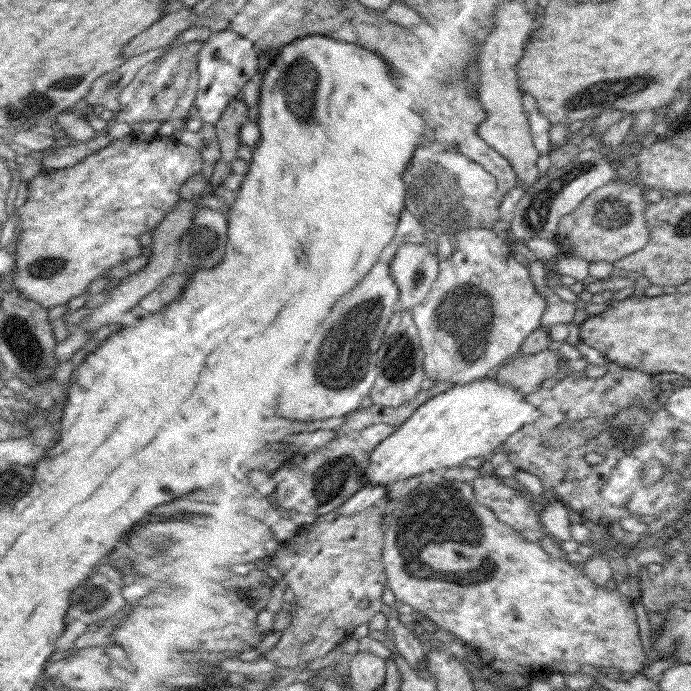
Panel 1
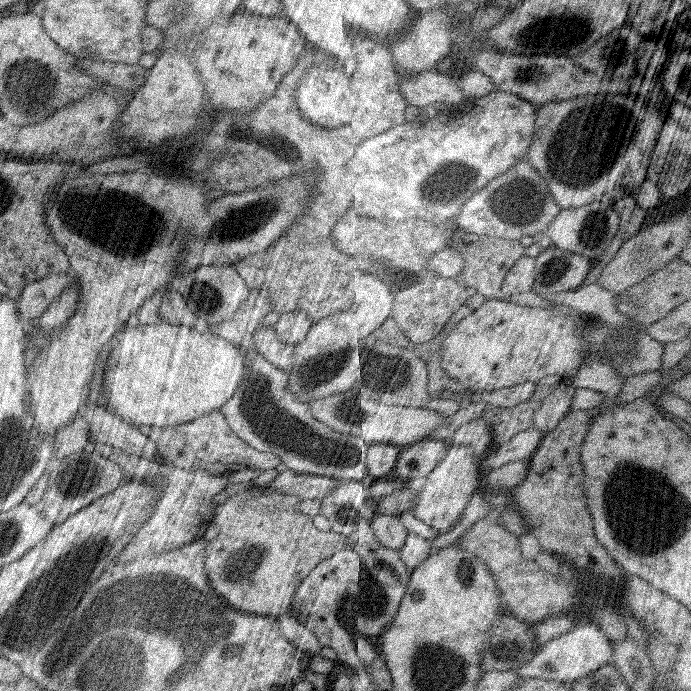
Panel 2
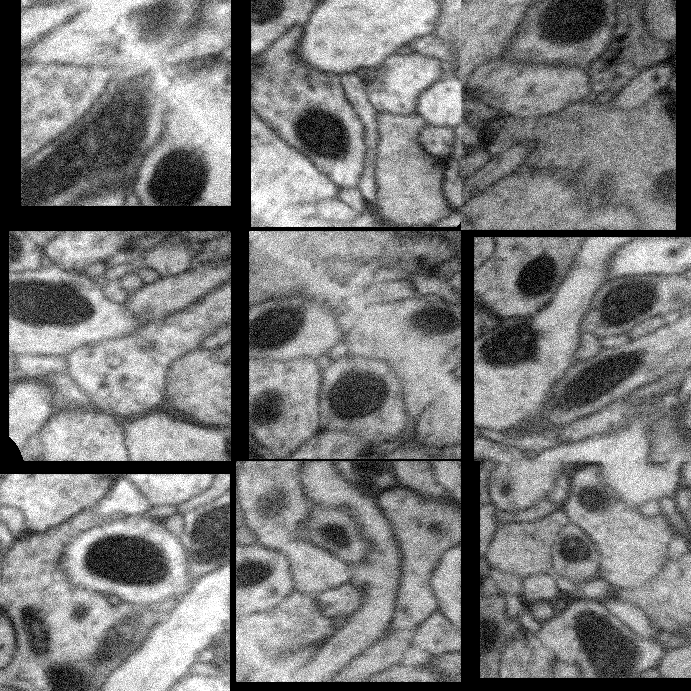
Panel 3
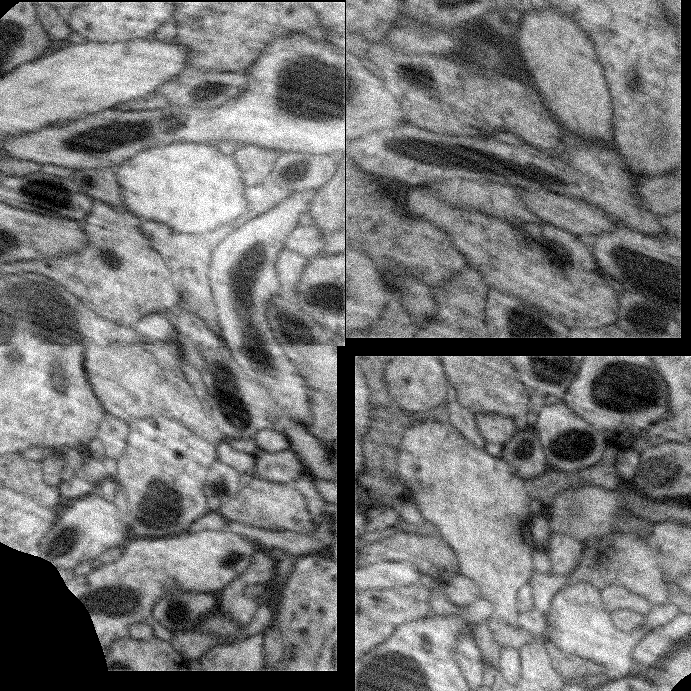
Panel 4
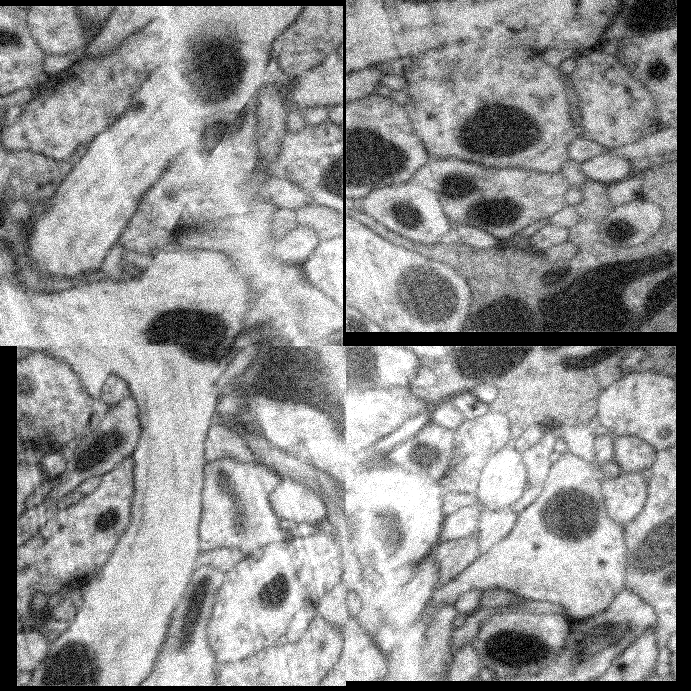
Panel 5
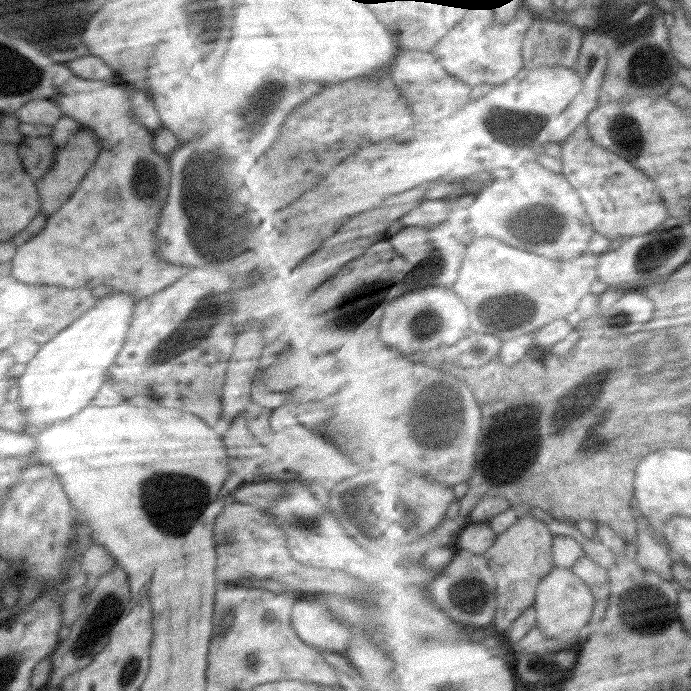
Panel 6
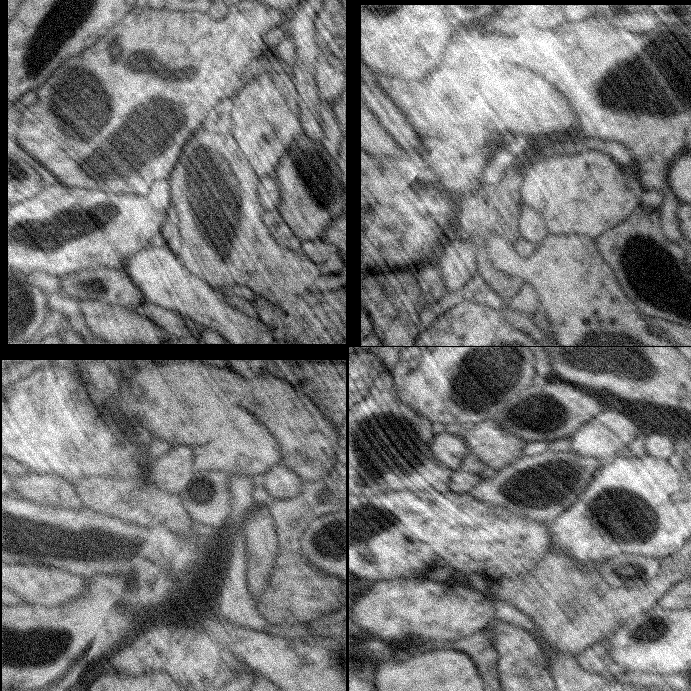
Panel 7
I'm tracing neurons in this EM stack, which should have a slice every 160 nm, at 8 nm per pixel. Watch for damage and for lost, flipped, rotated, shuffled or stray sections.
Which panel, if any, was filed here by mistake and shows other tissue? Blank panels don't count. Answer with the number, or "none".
1

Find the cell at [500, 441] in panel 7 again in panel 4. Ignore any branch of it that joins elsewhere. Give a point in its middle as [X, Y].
[494, 428]

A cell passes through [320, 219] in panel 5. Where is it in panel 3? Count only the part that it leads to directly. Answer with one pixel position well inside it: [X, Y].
[290, 625]

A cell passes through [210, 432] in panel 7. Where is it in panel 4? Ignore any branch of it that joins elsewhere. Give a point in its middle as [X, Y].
[190, 190]

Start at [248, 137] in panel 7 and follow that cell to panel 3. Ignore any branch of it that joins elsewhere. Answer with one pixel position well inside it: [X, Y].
[632, 547]

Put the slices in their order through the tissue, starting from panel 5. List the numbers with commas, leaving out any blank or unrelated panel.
5, 6, 3, 4, 2, 7

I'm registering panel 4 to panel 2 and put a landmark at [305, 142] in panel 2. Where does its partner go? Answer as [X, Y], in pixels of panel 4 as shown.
[465, 135]

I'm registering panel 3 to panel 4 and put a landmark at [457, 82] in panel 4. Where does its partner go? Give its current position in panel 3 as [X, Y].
[51, 117]

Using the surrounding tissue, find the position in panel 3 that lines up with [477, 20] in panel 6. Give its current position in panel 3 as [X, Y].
[44, 422]

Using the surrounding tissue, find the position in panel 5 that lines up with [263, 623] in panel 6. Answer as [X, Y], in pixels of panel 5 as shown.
[246, 500]

